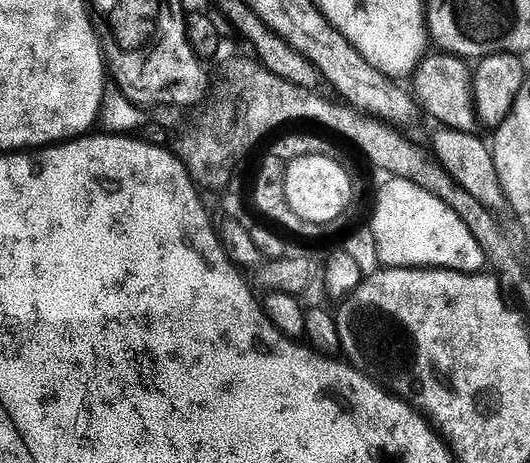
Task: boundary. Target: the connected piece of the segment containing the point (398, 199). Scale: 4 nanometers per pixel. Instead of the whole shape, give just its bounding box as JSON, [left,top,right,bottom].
[372,178,487,274]

